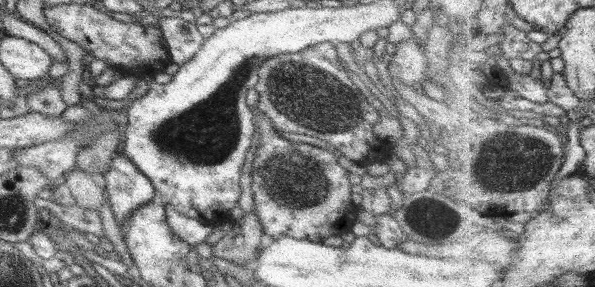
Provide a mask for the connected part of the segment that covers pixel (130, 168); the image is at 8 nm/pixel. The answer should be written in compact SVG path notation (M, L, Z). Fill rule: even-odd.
M116 153L111 157L110 163L108 164L108 169L102 174L104 187L107 195L107 202L111 205L111 210L113 212L116 224L119 226L121 232L123 232L120 226L126 221L129 213L136 209L141 203L146 203L152 201L154 198L153 186L151 186L151 181L144 175L141 171L136 169L136 166L127 158L123 153Z

